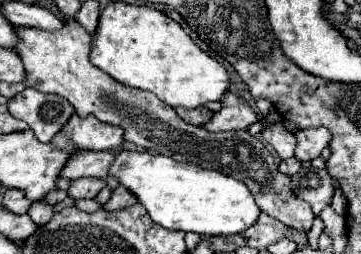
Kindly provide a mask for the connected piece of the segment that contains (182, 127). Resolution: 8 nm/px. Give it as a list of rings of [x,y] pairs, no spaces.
[[[64,22],[64,28],[62,30],[58,30],[58,32],[42,32],[42,30],[38,30],[38,28],[16,28],[18,30],[18,36],[20,36],[20,42],[18,42],[18,46],[16,46],[16,52],[20,54],[20,58],[22,58],[22,62],[24,62],[24,68],[26,68],[26,82],[28,82],[28,86],[32,86],[32,88],[36,88],[36,90],[40,90],[40,92],[54,92],[54,94],[60,94],[60,96],[64,96],[74,108],[76,108],[76,114],[78,116],[96,116],[98,120],[102,120],[102,122],[106,122],[106,124],[114,124],[114,126],[120,126],[120,128],[124,128],[124,140],[126,142],[132,142],[132,144],[136,144],[136,146],[142,146],[142,148],[146,148],[146,150],[150,150],[150,152],[156,152],[156,154],[164,154],[164,156],[170,156],[170,158],[174,158],[174,160],[178,160],[178,162],[192,162],[192,164],[198,164],[198,166],[202,166],[202,168],[210,168],[210,170],[218,170],[218,172],[224,172],[224,174],[228,174],[228,176],[232,176],[232,178],[236,178],[236,180],[242,180],[248,188],[250,188],[250,192],[252,192],[252,196],[254,196],[254,200],[256,200],[256,204],[258,204],[258,208],[262,210],[262,212],[266,212],[268,216],[272,216],[272,218],[276,218],[276,220],[280,220],[282,224],[286,224],[286,226],[292,226],[292,228],[304,228],[304,230],[310,230],[310,226],[312,226],[312,222],[314,222],[314,212],[312,212],[312,208],[308,208],[308,204],[304,204],[304,200],[300,200],[294,192],[292,192],[292,186],[290,186],[290,176],[288,174],[282,174],[280,170],[278,170],[278,164],[274,162],[274,158],[272,158],[272,154],[270,154],[270,150],[266,148],[266,144],[264,142],[260,142],[256,136],[250,136],[248,132],[240,132],[240,130],[236,130],[236,132],[210,132],[210,130],[206,130],[204,126],[192,126],[192,124],[188,124],[188,122],[184,122],[184,120],[180,120],[180,116],[176,114],[176,110],[172,108],[172,106],[168,106],[168,104],[164,104],[158,96],[154,96],[152,92],[144,92],[144,90],[138,90],[138,88],[132,88],[132,86],[124,86],[124,84],[120,84],[120,82],[116,82],[116,80],[112,80],[108,74],[104,74],[102,70],[98,70],[92,62],[90,62],[90,50],[92,50],[92,36],[90,34],[86,34],[86,30],[78,24],[78,22]]]

